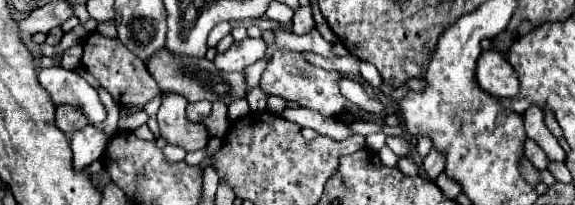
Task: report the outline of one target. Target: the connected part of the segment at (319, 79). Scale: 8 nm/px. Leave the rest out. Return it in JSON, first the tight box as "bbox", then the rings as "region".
{"bbox":[260,51,346,119],"region":[[[276,51],[274,57],[270,59],[268,67],[262,73],[260,87],[268,95],[278,95],[286,101],[296,101],[298,107],[318,111],[324,117],[340,119],[346,113],[346,99],[338,89],[338,81],[340,81],[338,71],[318,69],[318,67],[310,65],[308,61],[304,61],[302,55],[294,53],[294,51]]]}

